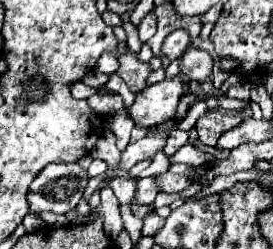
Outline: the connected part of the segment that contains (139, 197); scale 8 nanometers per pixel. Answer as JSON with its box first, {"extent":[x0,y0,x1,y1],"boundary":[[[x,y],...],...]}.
{"extent":[133,177,157,205],"boundary":[[[147,177],[147,179],[139,179],[137,181],[137,191],[133,195],[133,201],[137,205],[153,205],[155,201],[155,195],[157,195],[157,187],[153,183],[153,177]]]}

